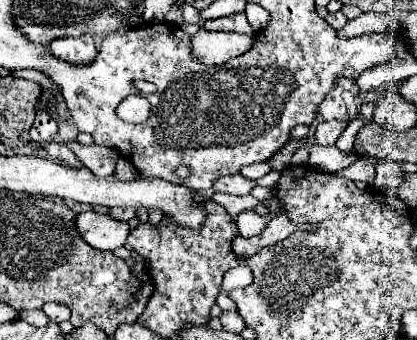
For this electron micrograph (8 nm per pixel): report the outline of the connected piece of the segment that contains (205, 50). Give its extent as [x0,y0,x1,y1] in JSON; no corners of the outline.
[191,29,253,65]

